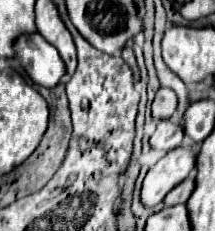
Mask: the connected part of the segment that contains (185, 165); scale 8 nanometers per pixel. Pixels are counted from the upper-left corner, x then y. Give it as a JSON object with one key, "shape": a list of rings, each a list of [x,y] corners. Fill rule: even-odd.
{"shape":[[[182,145],[168,151],[144,177],[142,203],[148,207],[158,205],[170,189],[184,181],[196,167],[196,151],[192,145]]]}

